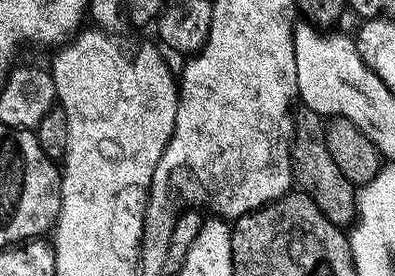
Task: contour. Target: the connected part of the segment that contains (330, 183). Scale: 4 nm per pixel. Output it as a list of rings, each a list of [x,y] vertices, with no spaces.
[[[301,106],[294,115],[294,138],[292,141],[292,178],[295,186],[303,194],[309,195],[326,213],[326,217],[335,227],[348,229],[356,222],[357,188],[346,177],[342,177],[342,169],[334,165],[334,157],[330,157],[330,149],[324,143],[322,116],[314,109]]]

